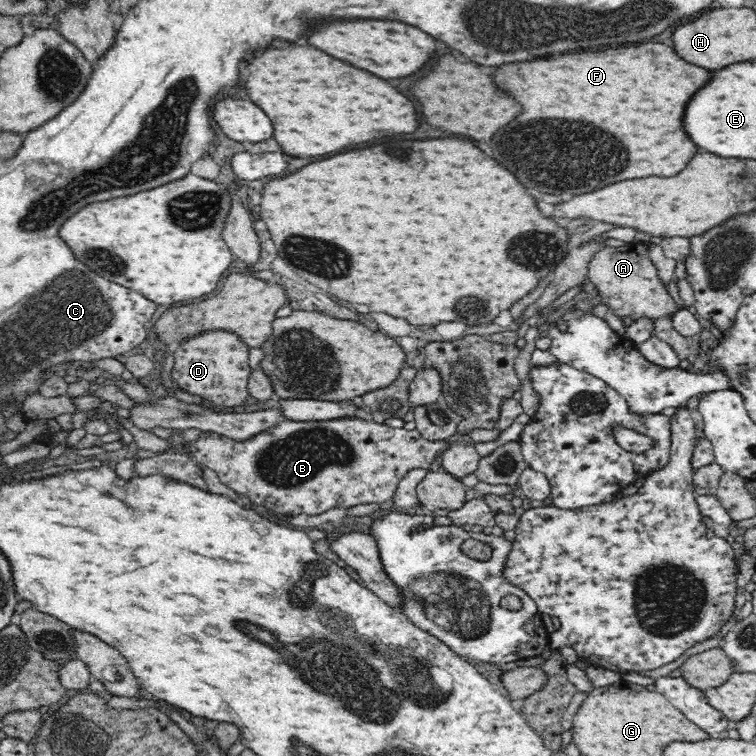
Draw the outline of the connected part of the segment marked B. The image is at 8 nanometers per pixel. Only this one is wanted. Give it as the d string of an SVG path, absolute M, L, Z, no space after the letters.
M346 417L334 420L310 422L296 422L285 418L282 422L276 424L276 426L260 431L255 435L256 436L254 436L254 438L250 438L250 440L236 442L214 431L202 432L198 440L190 444L190 452L192 454L192 458L198 464L200 463L202 467L214 470L214 472L219 476L221 482L232 488L232 490L235 490L238 494L248 496L251 502L258 504L258 506L265 506L268 510L272 510L272 512L280 515L285 514L290 517L301 514L313 517L332 508L338 508L338 506L347 508L350 506L356 506L357 504L372 504L372 502L374 502L374 504L381 505L383 502L386 502L386 500L392 499L394 492L396 492L398 482L402 480L409 470L412 470L412 468L434 469L435 464L440 461L441 455L452 446L452 444L450 445L445 441L431 442L425 440L425 438L422 438L420 432L418 432L418 429L409 431L404 427L392 428L380 421L378 418L370 421L359 417Z

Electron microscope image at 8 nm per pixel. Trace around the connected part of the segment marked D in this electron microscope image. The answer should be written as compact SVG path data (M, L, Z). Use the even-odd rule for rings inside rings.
M206 330L173 347L175 363L171 370L172 380L190 394L198 394L206 403L214 406L241 405L249 396L248 377L252 372L248 365L249 346L229 330Z

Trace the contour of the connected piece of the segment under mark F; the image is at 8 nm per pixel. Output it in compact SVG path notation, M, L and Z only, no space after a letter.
M660 44L504 64L492 74L494 84L522 104L522 114L518 114L514 122L508 122L506 128L498 130L492 142L478 140L476 146L486 156L506 166L526 188L536 188L544 194L568 194L570 198L620 180L674 176L684 170L692 154L698 152L694 142L684 134L682 120L678 118L690 96L708 82L710 74L710 70L678 58L674 48Z

